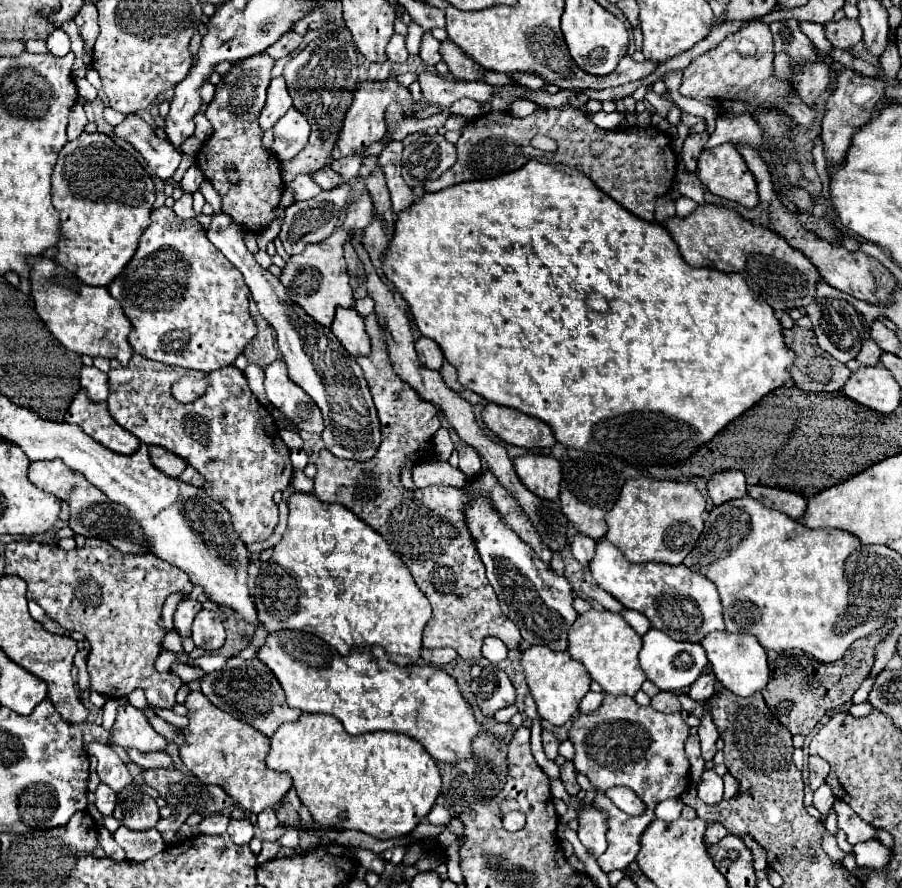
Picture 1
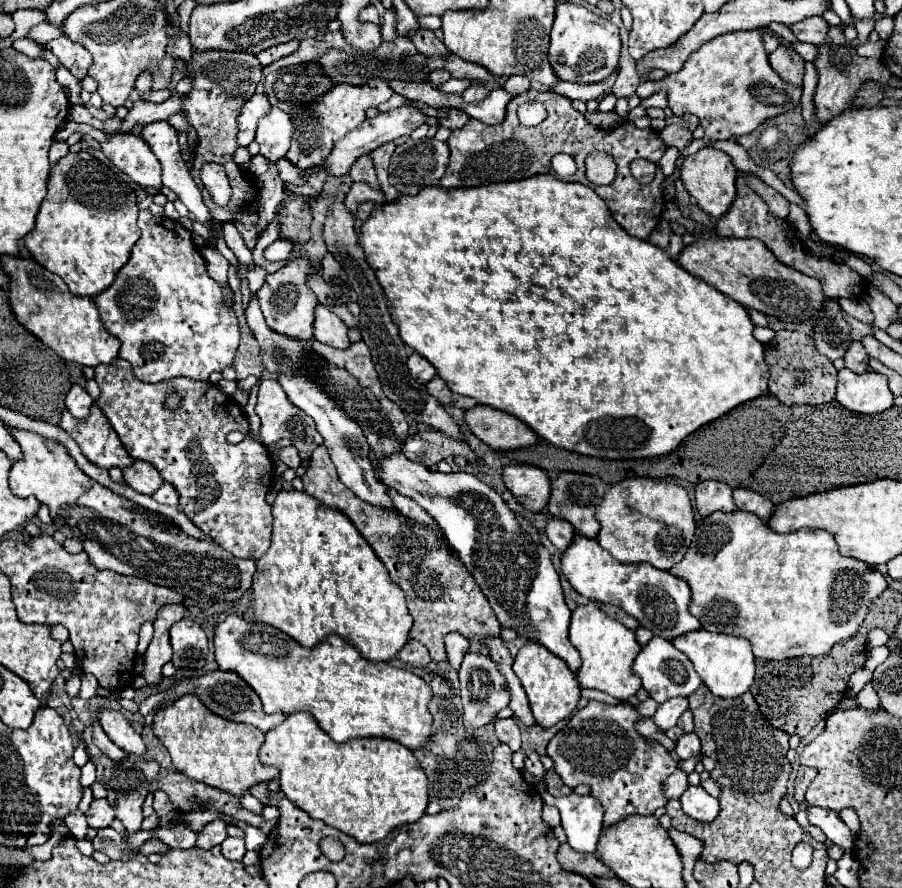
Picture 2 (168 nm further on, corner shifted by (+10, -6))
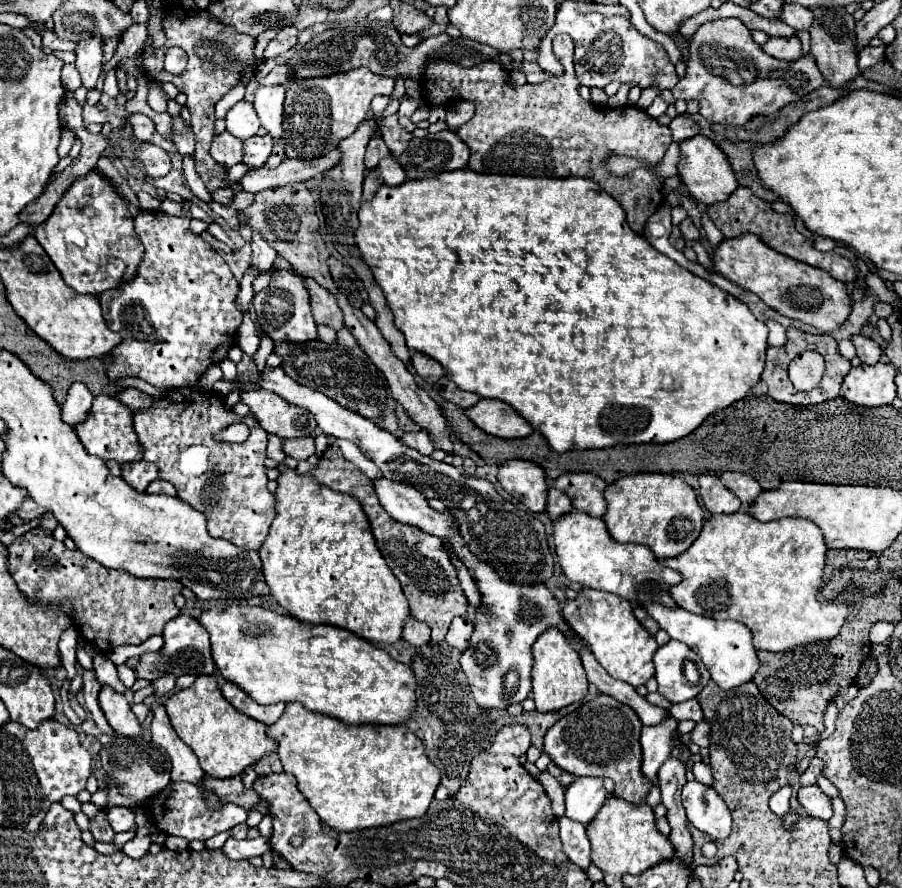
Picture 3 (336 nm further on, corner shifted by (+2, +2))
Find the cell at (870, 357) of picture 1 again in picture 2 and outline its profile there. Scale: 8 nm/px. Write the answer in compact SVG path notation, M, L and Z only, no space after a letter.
M854 341L850 345L850 349L844 355L844 363L854 373L866 373L868 371L868 355L866 355L866 351L864 351L860 341Z

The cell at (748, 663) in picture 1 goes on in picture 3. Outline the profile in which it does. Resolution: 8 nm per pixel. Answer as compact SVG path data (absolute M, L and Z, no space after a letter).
M638 603L638 605L644 607L652 619L658 621L660 629L664 629L672 639L684 641L702 659L712 679L722 689L734 689L742 683L752 681L754 673L758 671L758 657L752 645L752 633L748 631L748 627L744 627L744 623L732 619L716 621L710 617L688 613L682 607L664 607L660 603Z

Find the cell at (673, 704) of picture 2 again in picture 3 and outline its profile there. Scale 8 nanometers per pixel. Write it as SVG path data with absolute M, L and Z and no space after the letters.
M670 715L660 725L642 727L642 735L640 735L642 771L644 771L644 777L652 783L652 789L646 795L646 803L650 807L656 807L660 803L660 789L656 787L656 773L658 773L658 767L662 767L662 763L672 753L674 727L676 727L676 721Z

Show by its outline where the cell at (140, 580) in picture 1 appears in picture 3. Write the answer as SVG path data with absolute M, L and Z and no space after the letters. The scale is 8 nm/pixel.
M36 527L16 537L8 553L8 569L18 589L34 603L58 603L72 617L86 643L92 643L102 655L110 655L110 649L118 645L140 645L148 637L160 635L162 627L180 613L172 601L182 589L180 583L172 579L138 579L128 571L106 569L78 549L66 549L48 529Z

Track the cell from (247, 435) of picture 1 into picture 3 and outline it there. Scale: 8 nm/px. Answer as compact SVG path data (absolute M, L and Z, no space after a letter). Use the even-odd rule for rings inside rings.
M180 387L180 389L168 391L162 399L156 399L150 411L134 413L134 429L144 447L144 461L150 461L158 467L158 479L170 481L176 487L178 499L182 499L184 503L192 505L196 511L206 515L208 533L212 537L228 539L244 551L260 549L276 517L276 509L274 509L276 503L274 503L272 493L266 489L268 477L266 477L264 459L266 459L268 435L258 425L258 421L254 421L252 417L238 417L234 411L226 409L224 399L214 391ZM232 423L248 425L250 437L244 443L218 443L212 439L214 433L226 429Z

